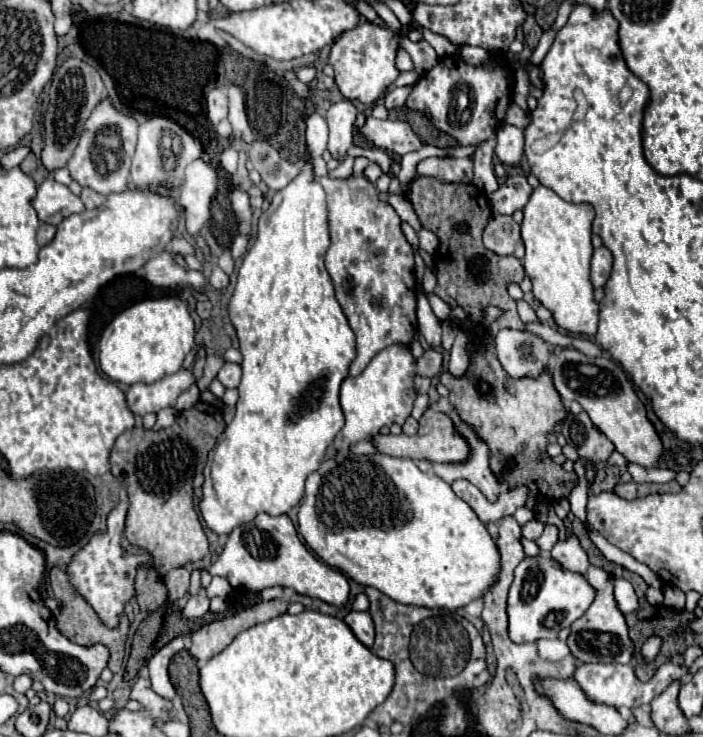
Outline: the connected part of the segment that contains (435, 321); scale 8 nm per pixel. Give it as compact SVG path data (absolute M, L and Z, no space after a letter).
M417 292L416 316L418 322L418 331L426 339L426 343L434 349L440 347L440 335L442 335L442 321L434 315L428 299Z

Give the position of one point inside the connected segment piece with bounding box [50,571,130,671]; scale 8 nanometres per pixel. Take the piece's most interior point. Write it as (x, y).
(77, 621)

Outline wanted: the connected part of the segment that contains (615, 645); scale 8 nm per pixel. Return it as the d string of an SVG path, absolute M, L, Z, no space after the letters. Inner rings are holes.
M590 567L586 577L590 577L590 581L594 581L594 589L598 589L598 597L594 599L590 609L584 613L584 617L574 621L574 625L570 627L568 647L574 655L574 659L578 663L630 663L632 655L634 655L634 643L628 635L626 617L618 609L618 603L614 599L612 577L598 567Z

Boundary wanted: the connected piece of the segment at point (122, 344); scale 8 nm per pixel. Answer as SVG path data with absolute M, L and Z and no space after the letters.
M162 297L140 301L116 315L103 330L98 342L100 369L112 381L126 385L156 383L158 379L182 369L184 357L194 347L194 333L194 321L182 299Z

